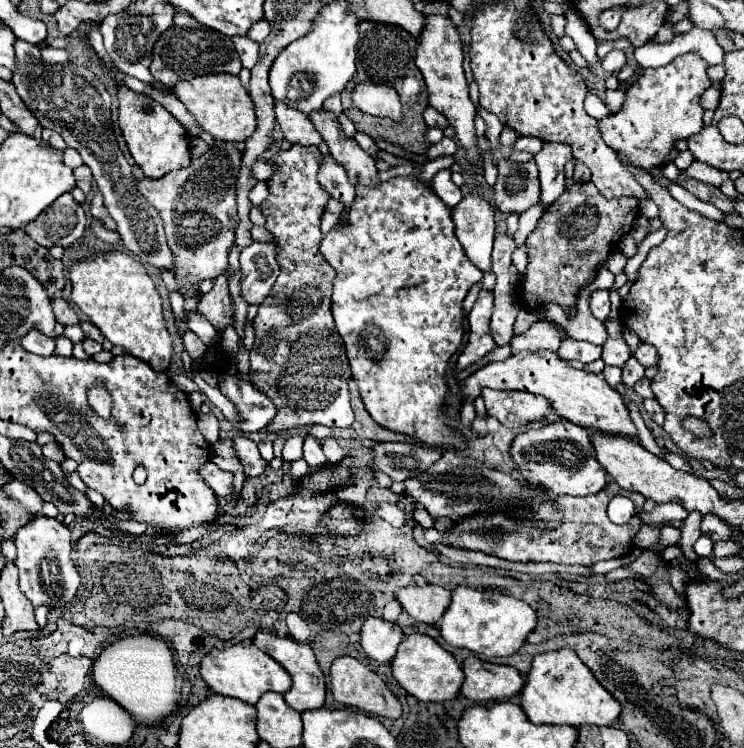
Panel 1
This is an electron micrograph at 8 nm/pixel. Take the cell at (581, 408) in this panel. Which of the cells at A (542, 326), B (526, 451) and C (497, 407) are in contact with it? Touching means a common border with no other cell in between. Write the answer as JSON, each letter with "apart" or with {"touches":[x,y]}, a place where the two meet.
{"A":{"touches":[535,350]},"B":{"touches":[574,423]},"C":{"touches":[519,390]}}

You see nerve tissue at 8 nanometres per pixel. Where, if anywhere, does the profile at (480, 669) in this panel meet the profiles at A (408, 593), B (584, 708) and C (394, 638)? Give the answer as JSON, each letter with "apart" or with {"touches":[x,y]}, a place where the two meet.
{"A":"apart","B":{"touches":[523,686]},"C":"apart"}

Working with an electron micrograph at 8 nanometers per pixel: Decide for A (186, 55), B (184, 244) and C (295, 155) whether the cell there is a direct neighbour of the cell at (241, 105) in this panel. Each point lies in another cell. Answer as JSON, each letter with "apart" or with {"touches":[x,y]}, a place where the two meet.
{"A":{"touches":[203,74]},"B":{"touches":[226,141]},"C":"apart"}

